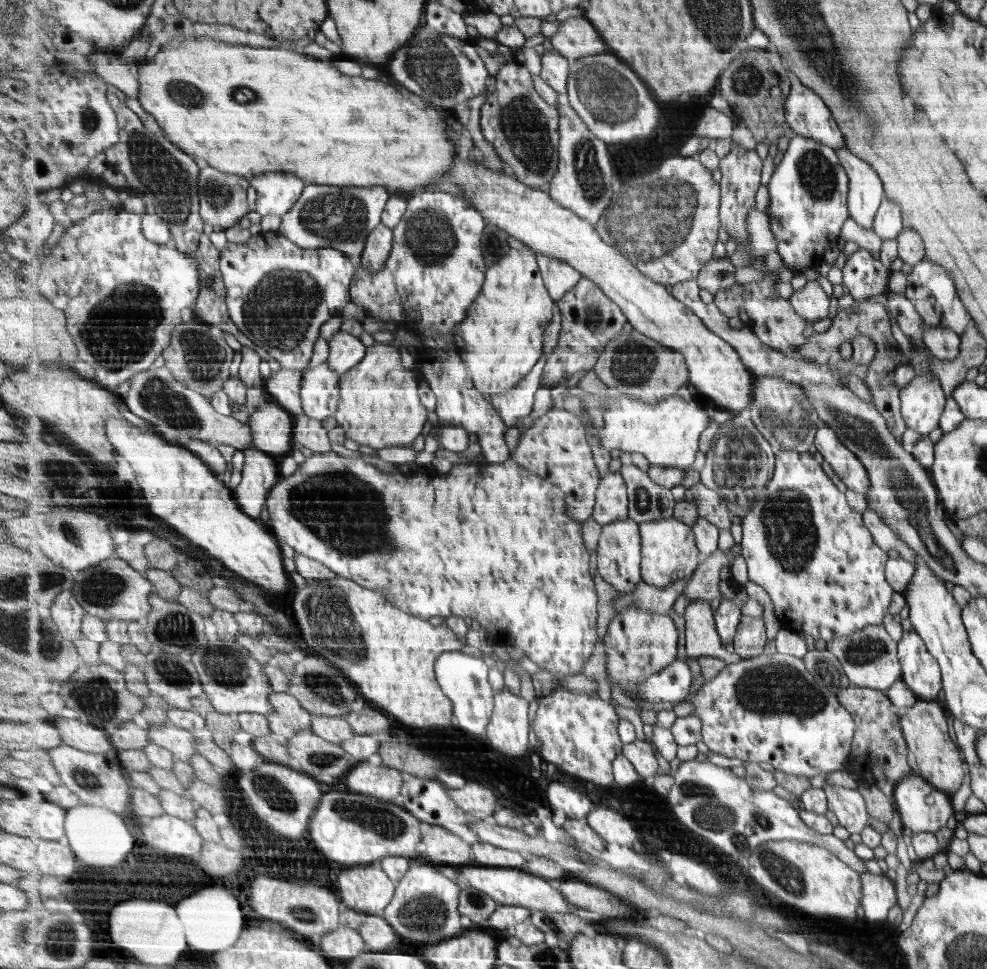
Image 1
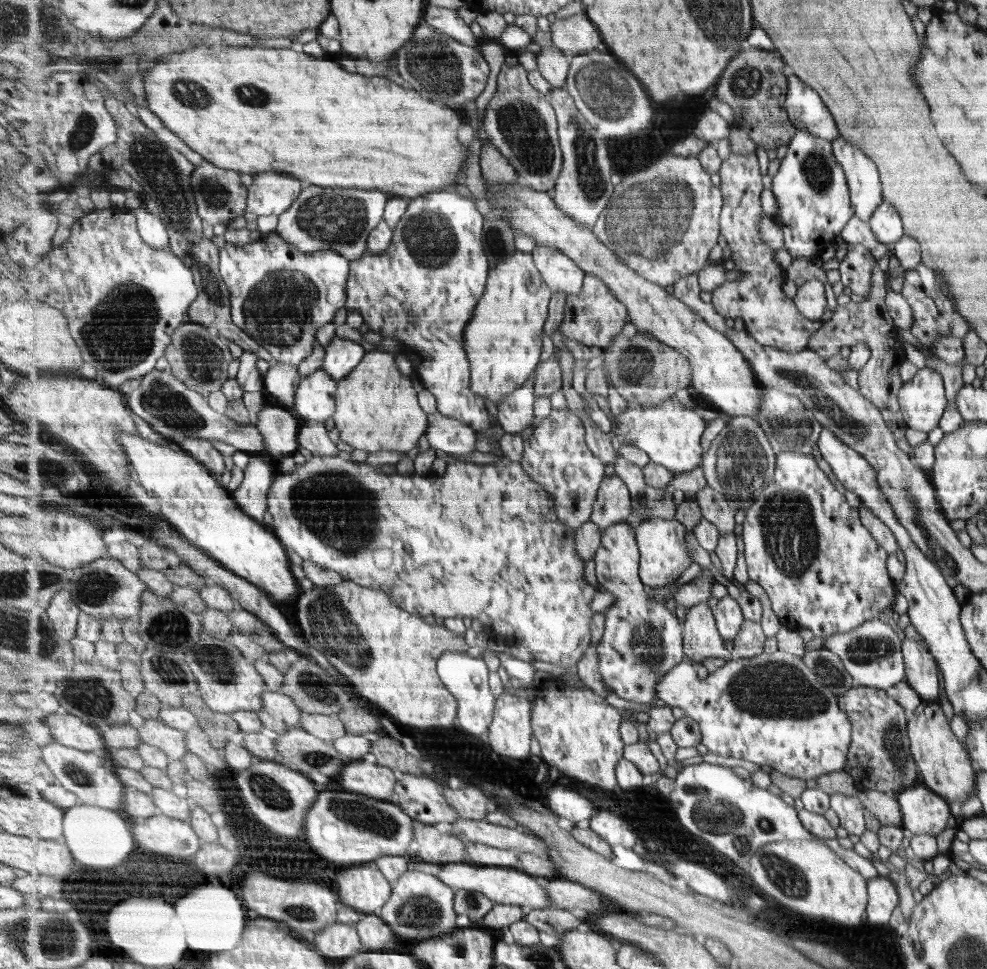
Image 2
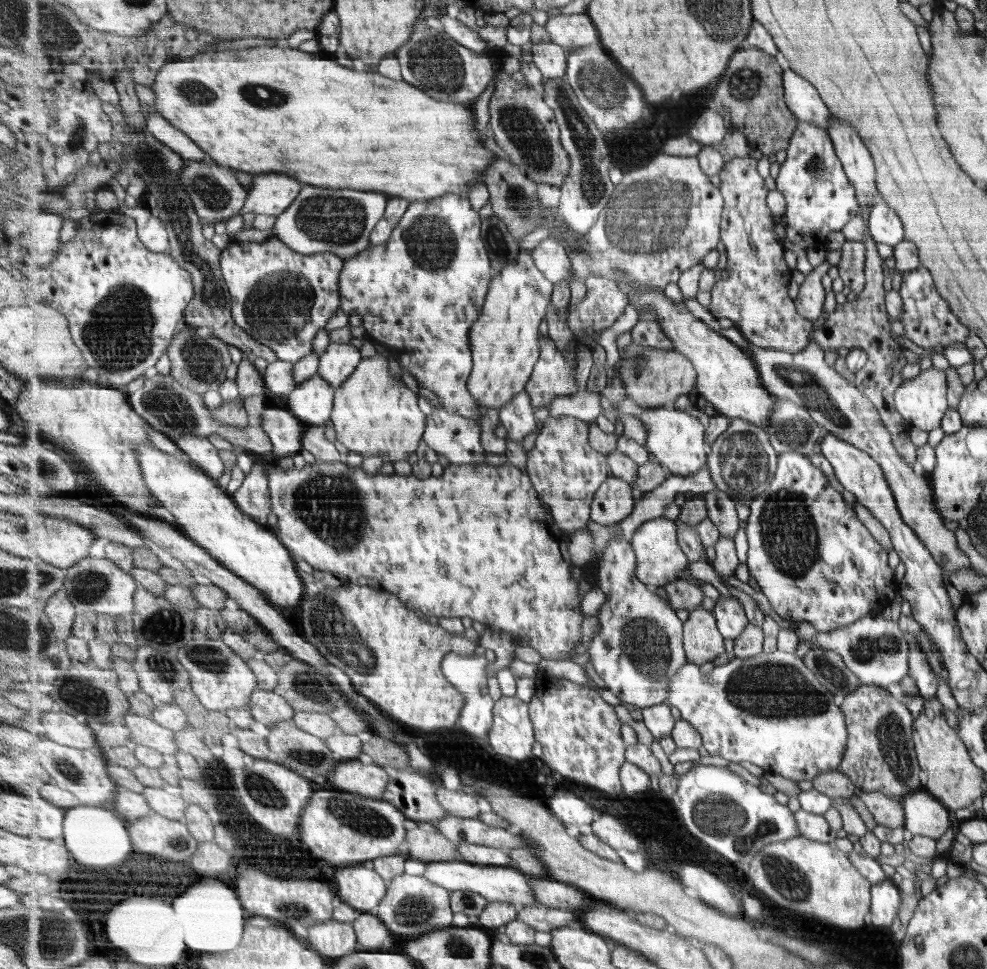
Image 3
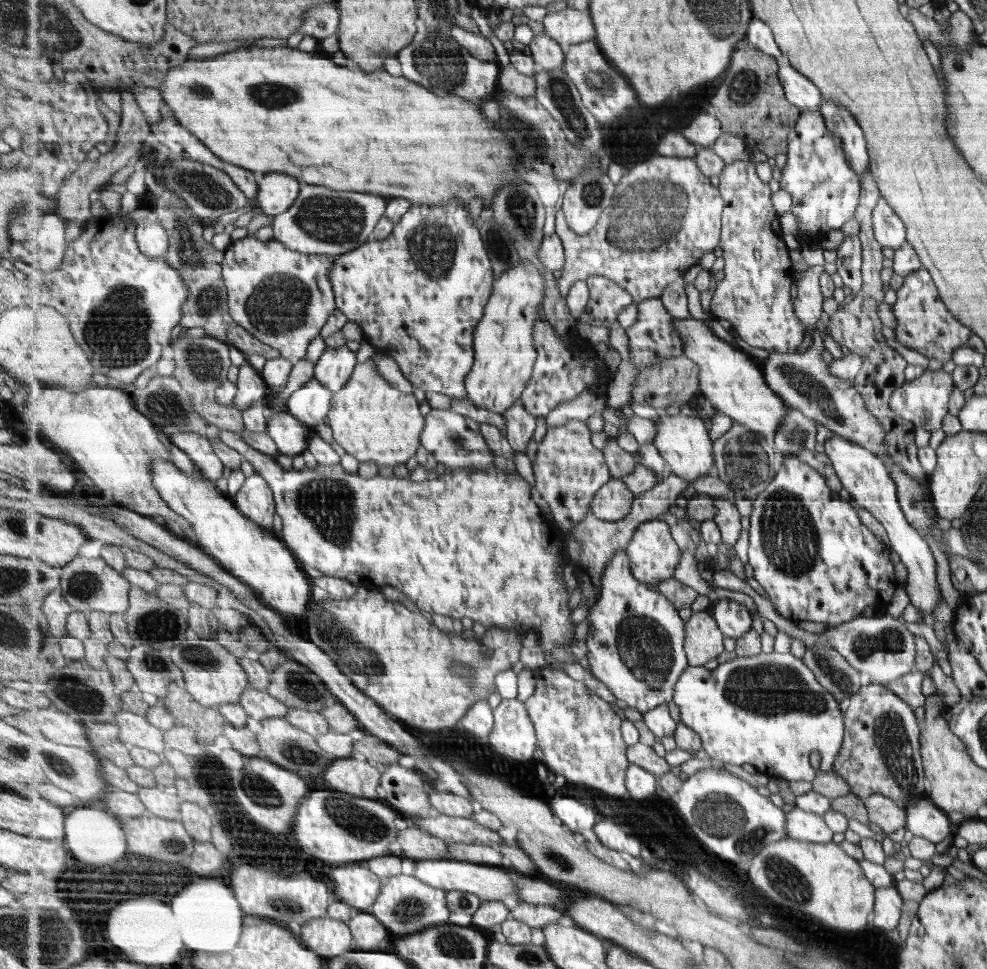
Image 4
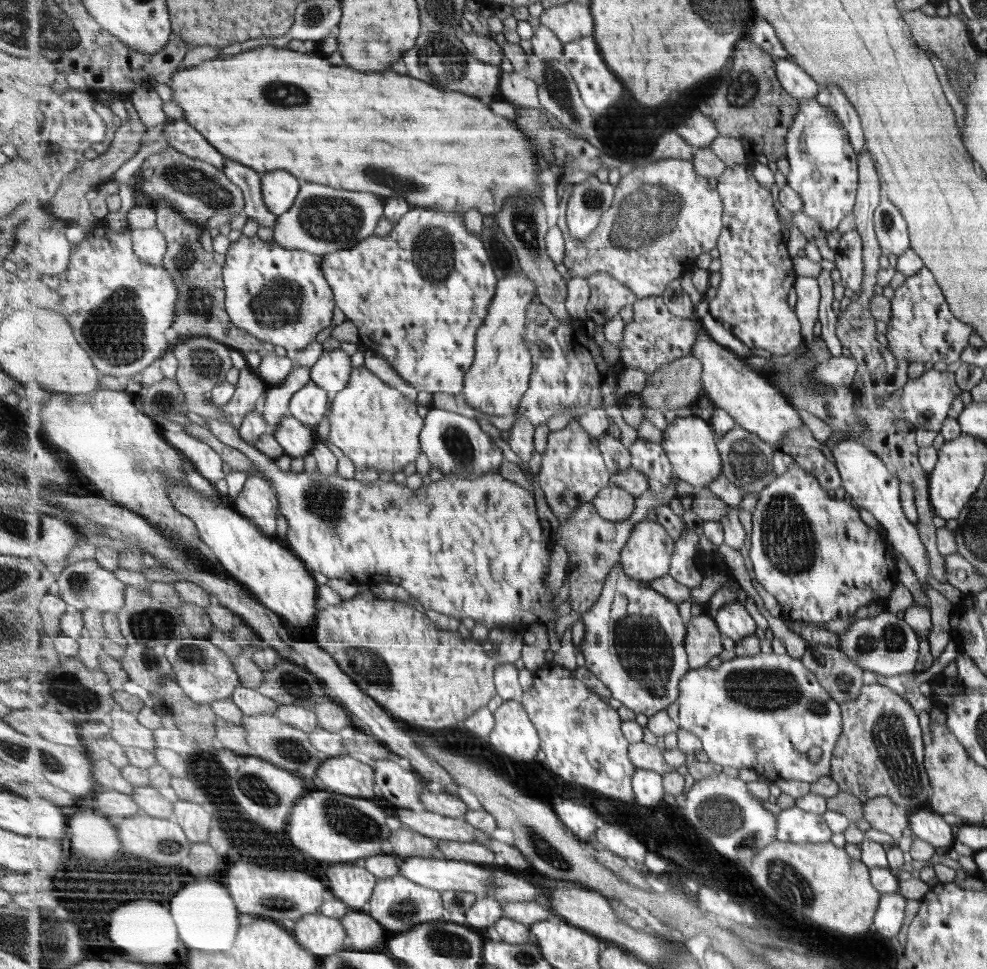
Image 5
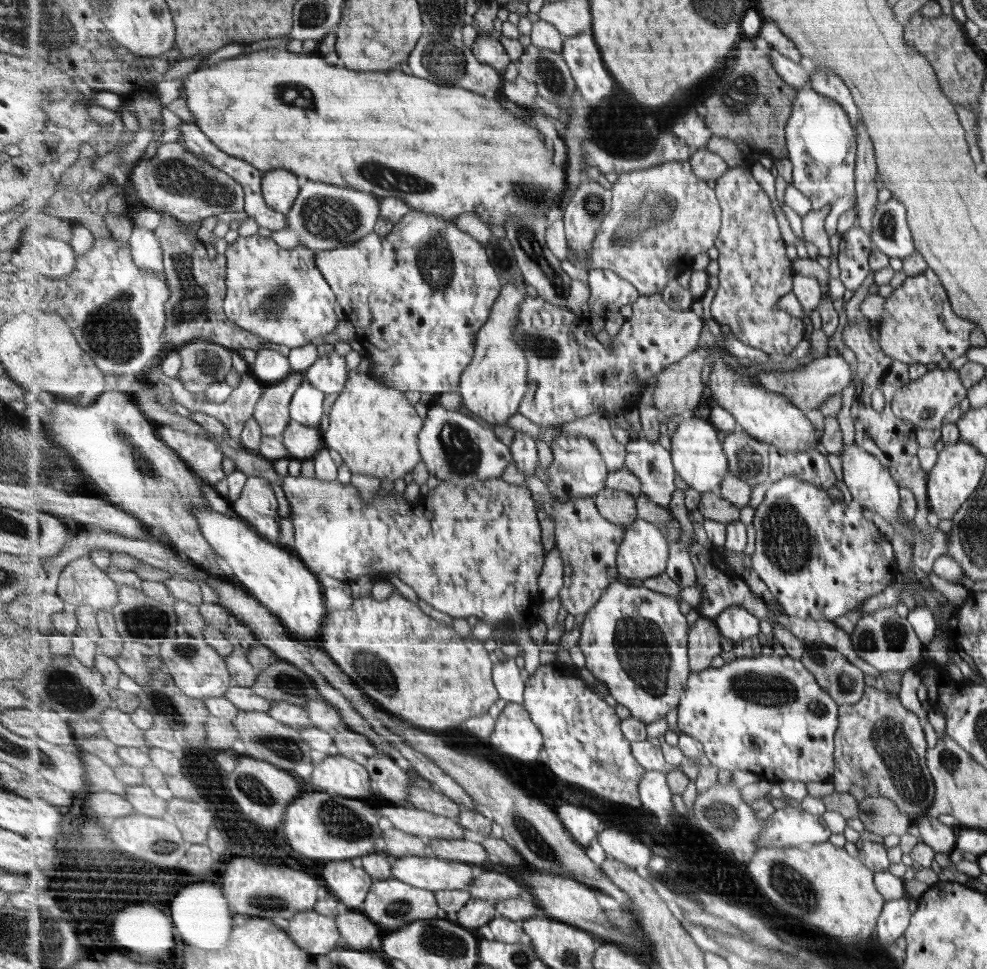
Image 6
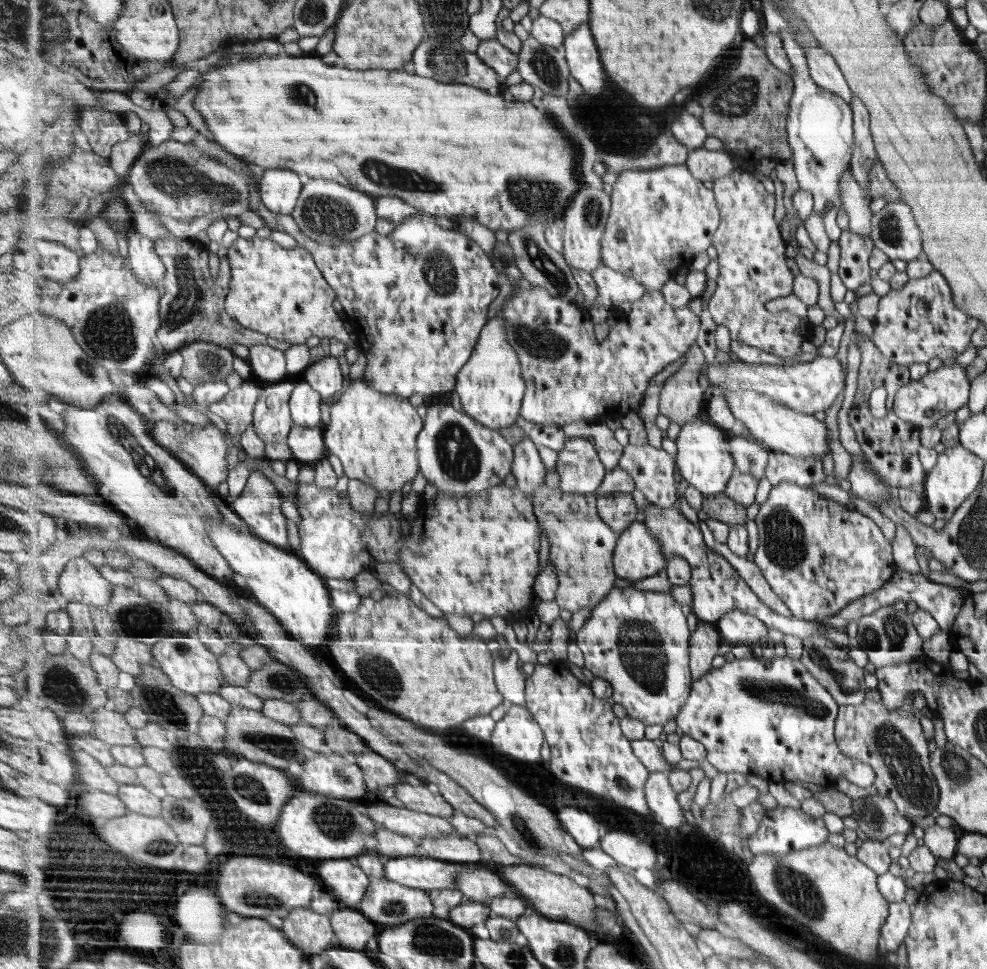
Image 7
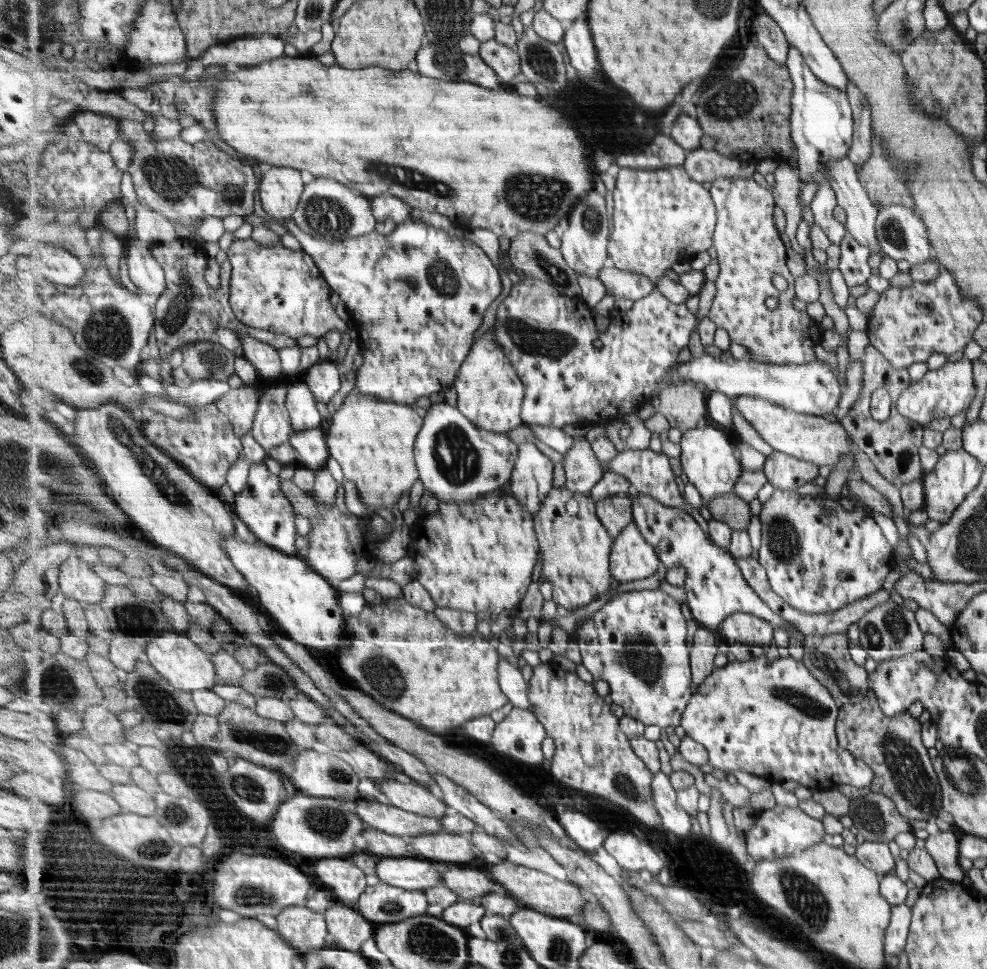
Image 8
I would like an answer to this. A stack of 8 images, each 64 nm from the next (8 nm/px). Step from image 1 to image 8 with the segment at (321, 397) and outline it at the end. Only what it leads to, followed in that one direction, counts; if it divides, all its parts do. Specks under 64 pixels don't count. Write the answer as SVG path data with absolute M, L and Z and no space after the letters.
M303 378L289 383L287 408L291 416L294 432L325 427L326 421L317 410L317 396Z

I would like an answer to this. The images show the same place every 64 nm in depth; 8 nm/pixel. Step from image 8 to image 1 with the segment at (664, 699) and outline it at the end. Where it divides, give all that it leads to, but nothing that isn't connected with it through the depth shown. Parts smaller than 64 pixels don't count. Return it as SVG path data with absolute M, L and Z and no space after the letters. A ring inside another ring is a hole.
M631 518L606 525L597 551L597 571L621 595L633 595L642 582L643 547L639 523ZM631 605L613 617L613 624L604 638L607 655L606 672L615 684L619 684L624 694L635 692L641 682L649 676L671 667L679 654L679 630L671 616L645 612L641 606Z

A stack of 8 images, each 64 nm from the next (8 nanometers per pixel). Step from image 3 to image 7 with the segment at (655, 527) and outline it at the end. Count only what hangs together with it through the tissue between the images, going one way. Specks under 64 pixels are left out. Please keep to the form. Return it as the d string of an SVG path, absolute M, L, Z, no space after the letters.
M641 520L618 536L614 564L619 579L637 582L653 577L665 569L666 561L663 547Z

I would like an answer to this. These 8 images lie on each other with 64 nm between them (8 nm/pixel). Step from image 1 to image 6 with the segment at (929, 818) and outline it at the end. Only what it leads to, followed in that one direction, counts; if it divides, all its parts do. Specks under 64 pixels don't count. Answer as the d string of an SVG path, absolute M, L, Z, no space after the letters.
M926 815L910 818L919 831L921 842L929 846L934 853L949 855L956 846L955 834L951 827L942 824L937 818L928 819Z

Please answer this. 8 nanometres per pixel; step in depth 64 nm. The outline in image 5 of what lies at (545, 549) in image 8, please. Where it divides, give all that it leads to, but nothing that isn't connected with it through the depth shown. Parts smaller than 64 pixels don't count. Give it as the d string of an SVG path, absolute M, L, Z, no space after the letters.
M673 478L665 490L655 492L655 490L647 489L641 496L636 497L635 514L624 522L612 522L602 518L591 501L585 502L581 508L577 509L576 514L570 514L564 522L559 524L556 542L565 549L568 557L567 579L570 585L568 601L572 610L584 615L593 608L593 605L602 596L609 574L620 562L621 552L627 545L633 528L639 522L648 520L647 513L653 508L655 510L655 506L668 505L673 496L678 496L675 492L675 481Z

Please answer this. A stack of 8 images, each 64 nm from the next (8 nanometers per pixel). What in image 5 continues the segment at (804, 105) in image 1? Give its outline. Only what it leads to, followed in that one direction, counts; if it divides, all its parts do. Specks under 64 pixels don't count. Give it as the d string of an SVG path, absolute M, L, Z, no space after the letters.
M776 57L776 74L781 85L787 89L798 102L812 100L819 95L819 84L810 76L805 68L796 61L785 57Z

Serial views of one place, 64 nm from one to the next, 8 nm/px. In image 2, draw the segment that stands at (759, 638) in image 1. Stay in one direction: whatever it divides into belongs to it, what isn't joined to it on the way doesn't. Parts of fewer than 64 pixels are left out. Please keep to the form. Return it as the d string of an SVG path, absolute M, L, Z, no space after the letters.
M745 620L737 638L733 641L733 659L754 659L759 654L764 654L765 631L762 622Z

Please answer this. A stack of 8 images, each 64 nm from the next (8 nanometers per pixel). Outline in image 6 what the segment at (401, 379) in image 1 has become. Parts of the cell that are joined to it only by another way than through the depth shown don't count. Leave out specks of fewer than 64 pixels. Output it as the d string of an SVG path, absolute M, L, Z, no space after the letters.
M351 370L348 384L333 404L328 406L328 412L329 428L323 433L325 444L340 454L352 475L367 474L383 482L397 482L401 478L404 479L409 472L413 472L422 461L420 432L424 428L423 418L417 414L415 405L407 400L407 396L401 390L385 386L371 370L363 373Z

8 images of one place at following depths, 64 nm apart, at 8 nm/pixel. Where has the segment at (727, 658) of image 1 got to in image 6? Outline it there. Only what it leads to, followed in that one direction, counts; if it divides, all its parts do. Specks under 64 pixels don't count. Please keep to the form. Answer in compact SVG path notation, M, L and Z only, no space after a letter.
M699 617L689 630L689 659L692 672L699 674L712 667L713 660L720 656L721 632L713 619Z

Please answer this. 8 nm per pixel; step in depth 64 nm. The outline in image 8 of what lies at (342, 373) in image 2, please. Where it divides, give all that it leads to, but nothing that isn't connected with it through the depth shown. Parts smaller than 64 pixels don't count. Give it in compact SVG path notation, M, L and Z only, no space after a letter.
M333 359L315 363L304 374L303 379L317 396L317 401L329 404L333 396L341 390L342 370Z

